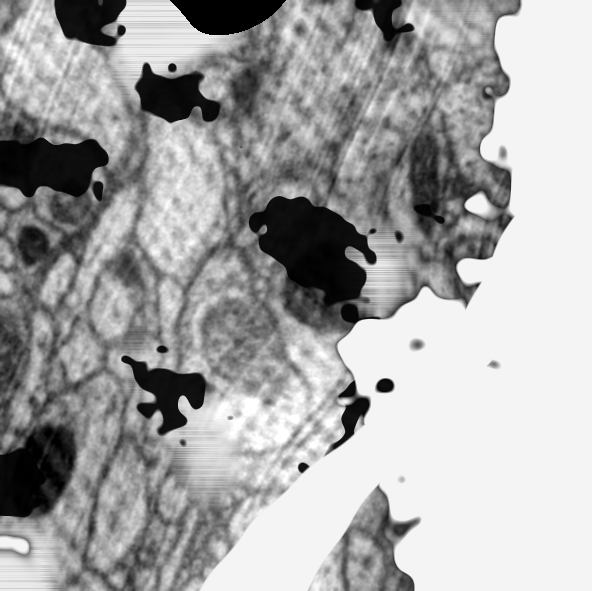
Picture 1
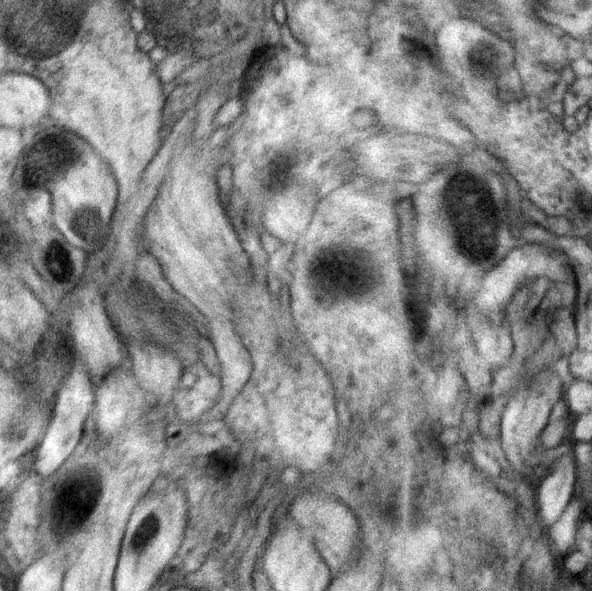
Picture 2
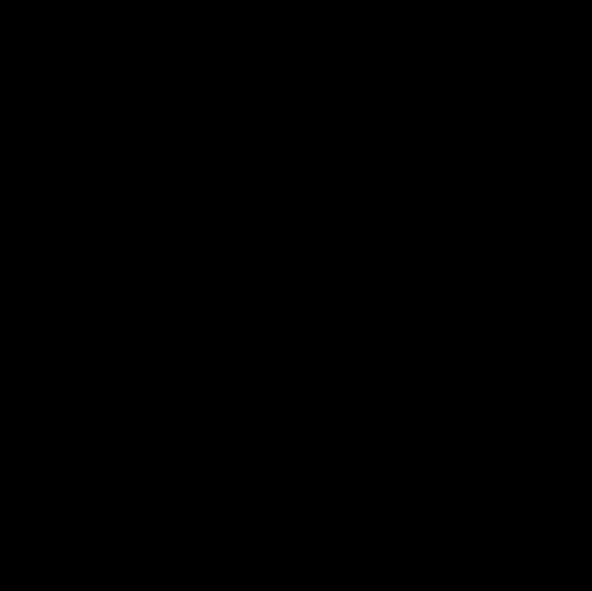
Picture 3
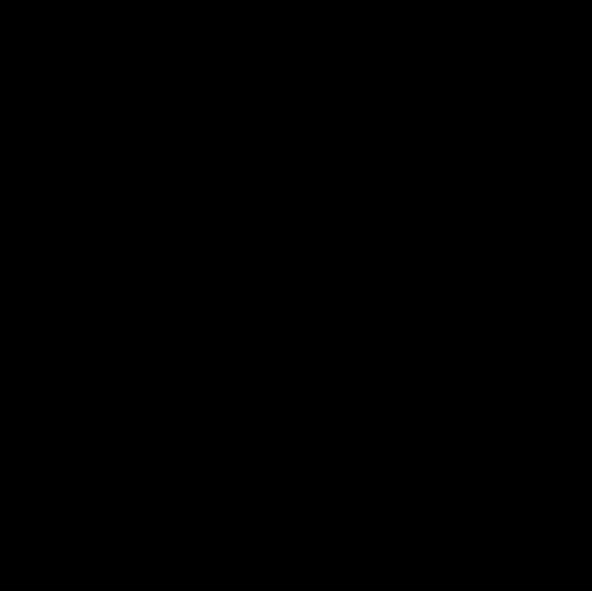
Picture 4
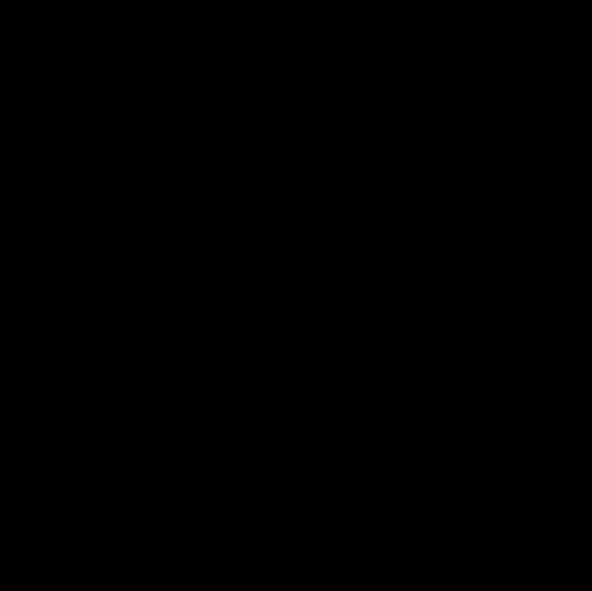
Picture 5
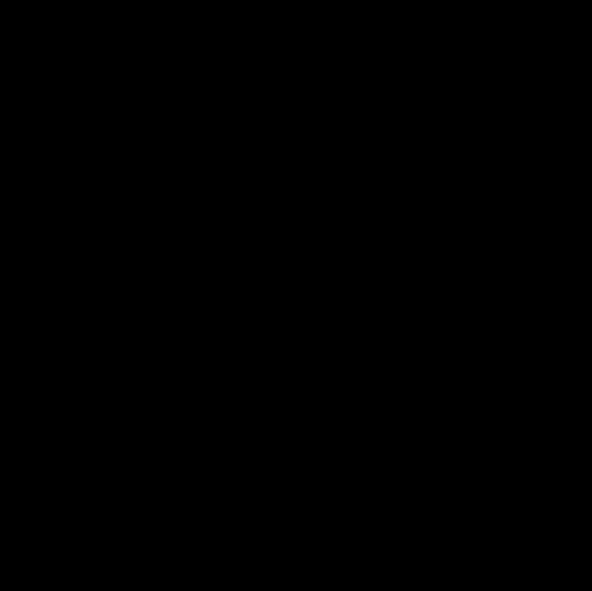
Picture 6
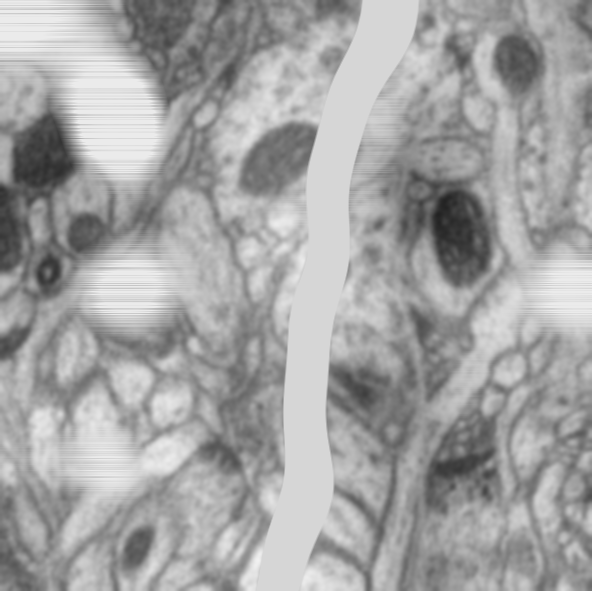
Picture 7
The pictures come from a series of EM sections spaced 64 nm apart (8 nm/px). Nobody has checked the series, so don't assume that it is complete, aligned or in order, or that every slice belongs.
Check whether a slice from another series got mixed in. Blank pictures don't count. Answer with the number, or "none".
none

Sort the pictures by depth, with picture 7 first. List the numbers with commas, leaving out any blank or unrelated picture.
7, 2, 1

